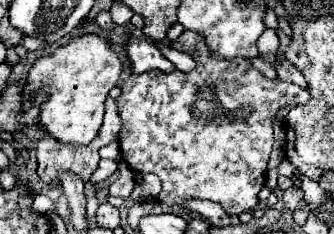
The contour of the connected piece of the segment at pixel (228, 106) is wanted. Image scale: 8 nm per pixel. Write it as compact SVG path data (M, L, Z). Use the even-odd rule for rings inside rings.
M190 30L182 32L182 36L174 42L174 48L192 54L198 66L188 74L180 70L174 70L170 74L162 70L150 70L144 74L132 74L122 82L122 94L116 98L118 112L122 116L122 130L118 136L122 158L132 170L140 174L152 172L160 178L162 192L158 200L162 204L184 204L192 198L200 198L218 202L228 214L254 210L260 202L258 192L266 184L266 168L274 142L272 120L282 104L304 104L308 102L310 94L300 86L264 78L258 70L252 68L250 60L220 60L208 54L202 38Z

